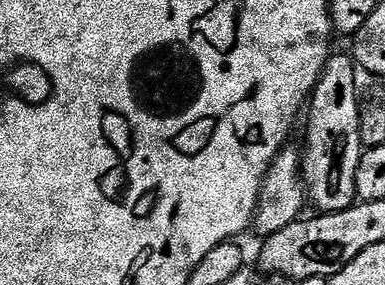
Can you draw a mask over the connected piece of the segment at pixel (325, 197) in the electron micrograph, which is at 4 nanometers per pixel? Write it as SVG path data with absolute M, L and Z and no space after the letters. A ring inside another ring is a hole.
M332 53L327 59L327 66L323 75L319 77L319 83L311 94L309 105L305 110L305 122L307 118L307 139L301 145L301 169L303 172L303 184L306 197L316 206L316 211L332 214L341 212L345 208L354 206L357 199L357 164L361 164L361 156L365 147L361 144L361 101L359 102L359 82L355 79L357 67L355 59L350 53Z

